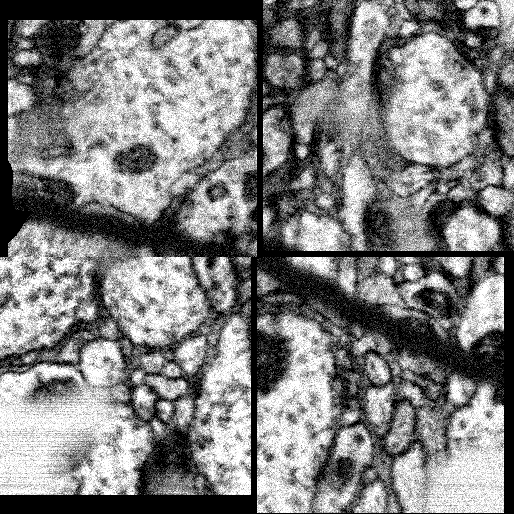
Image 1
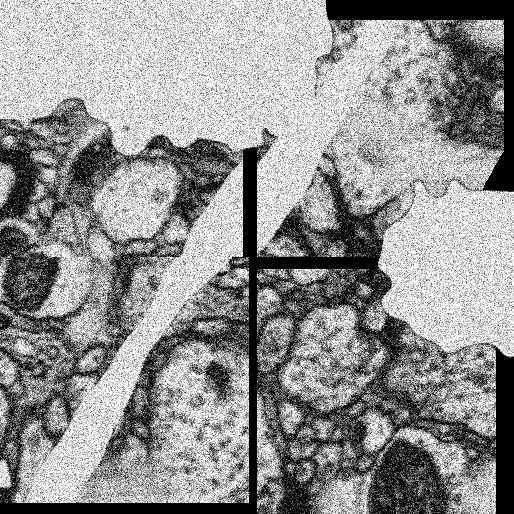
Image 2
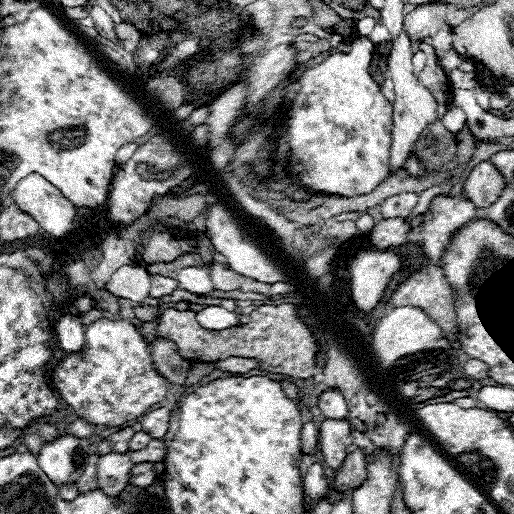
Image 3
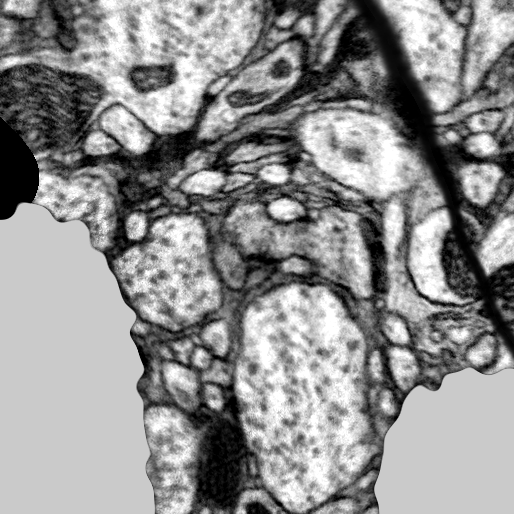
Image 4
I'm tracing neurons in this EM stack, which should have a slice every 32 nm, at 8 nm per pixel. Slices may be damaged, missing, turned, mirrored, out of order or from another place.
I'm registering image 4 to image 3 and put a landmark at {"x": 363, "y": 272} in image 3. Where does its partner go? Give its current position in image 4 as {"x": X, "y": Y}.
{"x": 469, "y": 176}

